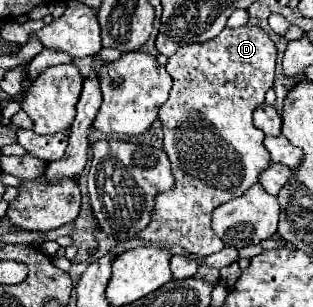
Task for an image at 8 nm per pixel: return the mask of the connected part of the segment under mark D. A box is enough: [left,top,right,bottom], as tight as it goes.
[139,27,277,257]

